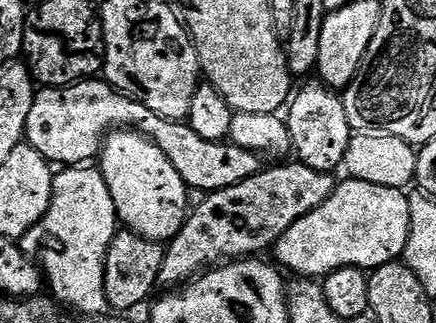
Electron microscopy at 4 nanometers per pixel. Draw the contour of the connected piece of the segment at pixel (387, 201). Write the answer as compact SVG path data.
M352 177L346 181L336 185L321 208L303 216L275 242L274 261L284 271L292 270L299 274L295 276L307 280L319 280L346 266L370 272L378 266L402 259L409 240L408 195L403 190L385 188L381 184L365 184Z

